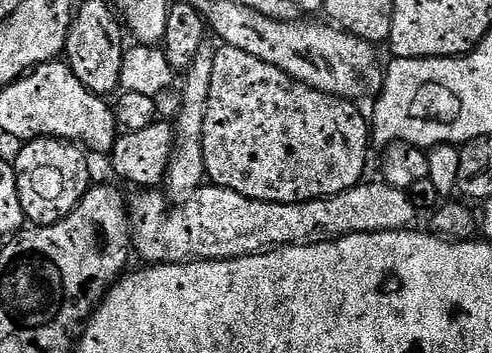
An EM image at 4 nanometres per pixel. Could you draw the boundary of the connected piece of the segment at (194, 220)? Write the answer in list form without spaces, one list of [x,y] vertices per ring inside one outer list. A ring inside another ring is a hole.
[[[213,183],[203,184],[185,203],[172,208],[171,202],[161,192],[142,191],[138,202],[132,205],[132,245],[146,263],[185,263],[191,259],[199,261],[228,261],[231,257],[251,257],[284,245],[304,245],[335,237],[347,237],[353,233],[379,233],[410,229],[413,226],[416,206],[409,192],[385,183],[366,185],[359,183],[338,193],[335,197],[321,201],[300,203],[272,203],[248,199],[231,189]]]

